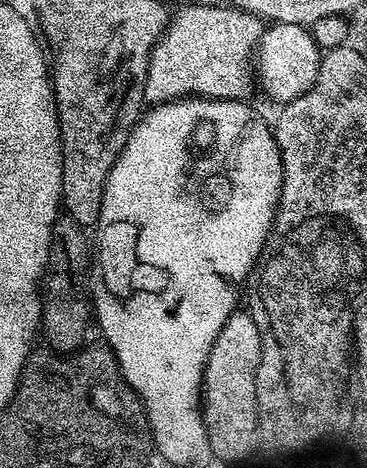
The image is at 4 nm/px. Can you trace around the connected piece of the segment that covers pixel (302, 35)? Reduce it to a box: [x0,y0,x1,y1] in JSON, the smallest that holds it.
[254,22,322,105]

